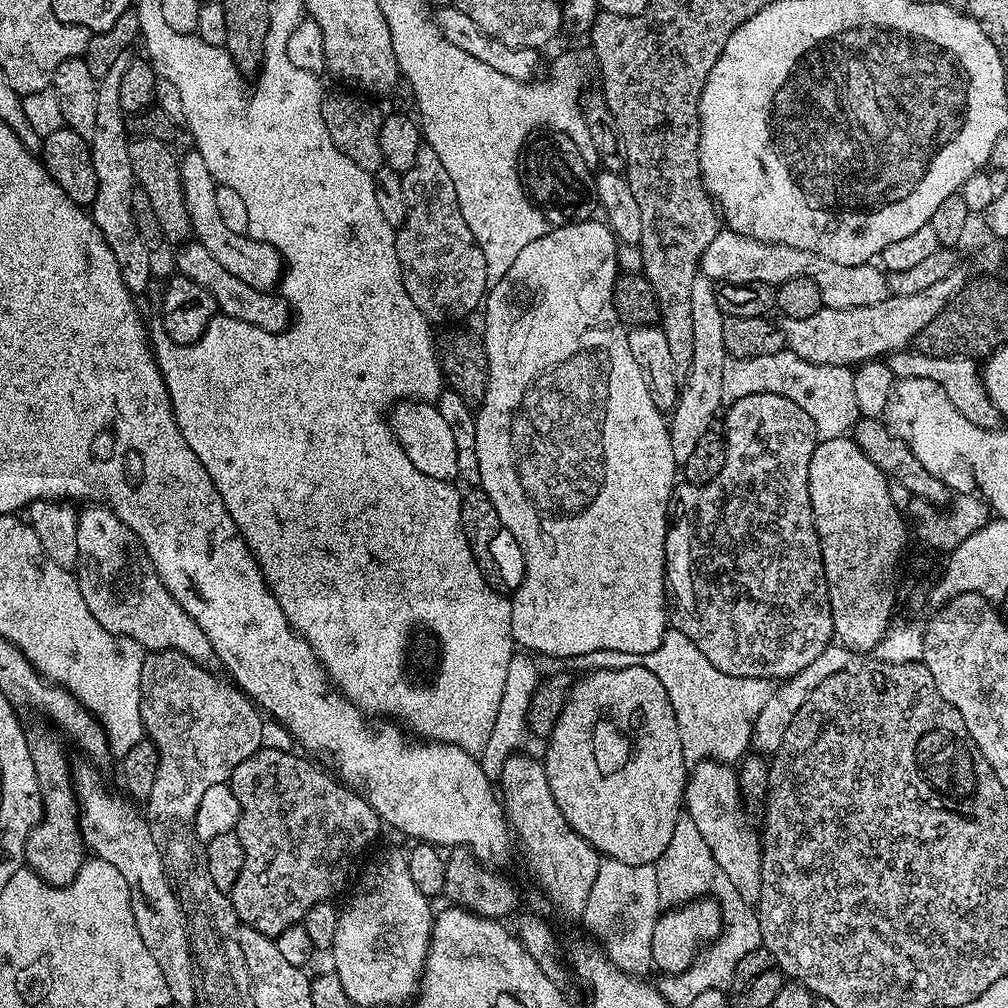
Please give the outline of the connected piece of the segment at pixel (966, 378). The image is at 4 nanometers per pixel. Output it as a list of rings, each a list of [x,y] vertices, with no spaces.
[[[901,350],[891,353],[886,361],[896,378],[901,380],[906,378],[930,378],[930,382],[938,382],[938,386],[942,386],[942,390],[946,390],[946,398],[950,398],[950,402],[954,402],[956,409],[967,420],[974,422],[974,426],[996,428],[1001,423],[1000,412],[992,404],[987,390],[984,388],[982,372],[975,359],[957,358],[955,356],[938,358],[915,350]]]

